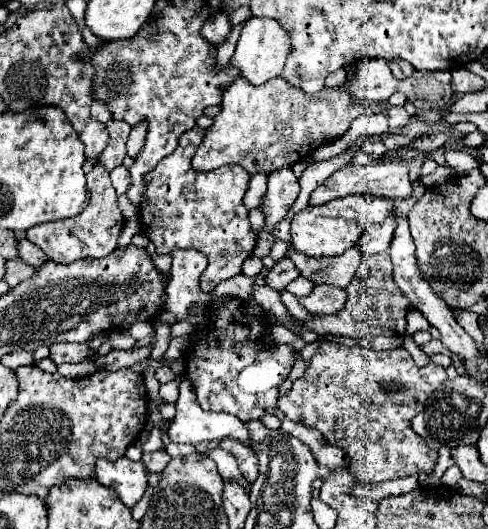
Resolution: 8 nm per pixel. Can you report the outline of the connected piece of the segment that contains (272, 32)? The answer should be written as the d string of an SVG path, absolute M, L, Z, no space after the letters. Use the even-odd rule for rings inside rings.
M252 16L240 32L240 40L236 44L236 52L232 56L232 64L236 68L242 70L242 76L248 78L254 86L260 86L264 82L268 82L270 78L276 78L282 74L282 68L286 64L286 58L292 50L290 44L290 36L288 32L278 24L278 20L274 18L260 18L260 16Z

